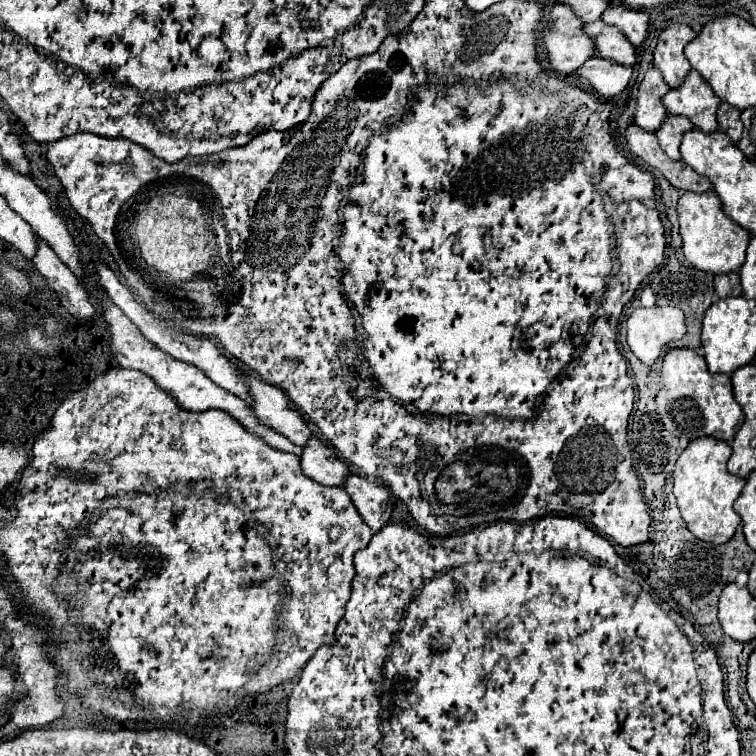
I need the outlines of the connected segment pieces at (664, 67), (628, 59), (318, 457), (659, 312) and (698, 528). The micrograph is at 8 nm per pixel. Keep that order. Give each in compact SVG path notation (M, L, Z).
M668 24L658 38L654 50L654 66L662 72L664 80L674 88L684 82L684 76L690 72L690 62L684 54L684 46L696 36L696 32L684 24Z
M596 20L592 24L584 24L582 30L596 44L596 56L598 58L614 60L614 62L618 62L622 66L632 66L636 62L634 46L616 28L606 26L604 22Z
M310 438L302 448L300 464L302 472L308 478L314 478L324 486L342 486L344 476L348 476L348 466L332 448L324 446L318 438Z
M672 306L636 308L628 318L626 342L630 350L646 366L652 366L670 340L682 338L686 332L684 312Z
M712 436L696 438L678 456L674 468L674 496L678 500L682 518L696 538L714 544L730 540L730 536L736 532L736 526L740 524L740 514L734 510L732 504L742 492L746 480L726 470L730 452L732 450L724 440L716 440Z

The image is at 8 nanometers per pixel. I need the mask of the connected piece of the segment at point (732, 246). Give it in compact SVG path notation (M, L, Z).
M714 190L698 192L684 192L678 200L678 222L680 222L680 236L682 236L682 252L686 260L696 266L698 270L712 272L712 274L726 274L738 270L746 260L748 248L748 230L738 226L732 218L722 212L722 204Z

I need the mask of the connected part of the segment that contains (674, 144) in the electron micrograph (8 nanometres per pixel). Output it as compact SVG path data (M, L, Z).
M668 116L664 120L664 124L656 130L656 136L658 136L658 142L662 146L662 150L672 158L672 160L678 160L680 158L680 140L682 140L682 134L686 130L694 128L694 124L690 124L688 118L684 116Z

